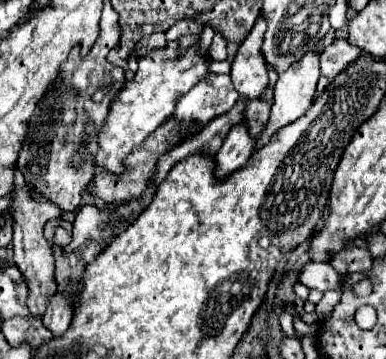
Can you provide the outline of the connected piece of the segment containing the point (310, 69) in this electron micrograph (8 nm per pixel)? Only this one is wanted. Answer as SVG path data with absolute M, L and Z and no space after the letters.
M317 51L305 53L295 65L291 65L291 69L287 69L287 73L279 75L277 85L275 85L275 99L273 99L273 107L271 107L271 117L269 117L267 125L263 127L263 131L259 133L259 137L255 139L253 151L259 151L263 145L267 145L271 135L277 133L281 127L297 121L299 117L303 117L307 113L307 109L315 101L315 87L317 87L319 77L321 77L321 71L319 71L319 53Z

